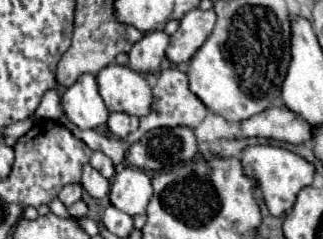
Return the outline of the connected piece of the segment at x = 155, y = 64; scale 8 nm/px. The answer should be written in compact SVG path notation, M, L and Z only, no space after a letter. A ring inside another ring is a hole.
M153 31L133 45L129 51L129 67L145 77L159 73L169 47L169 35L163 31Z

